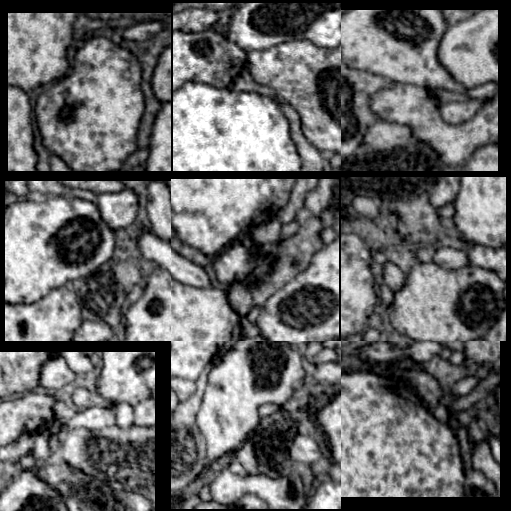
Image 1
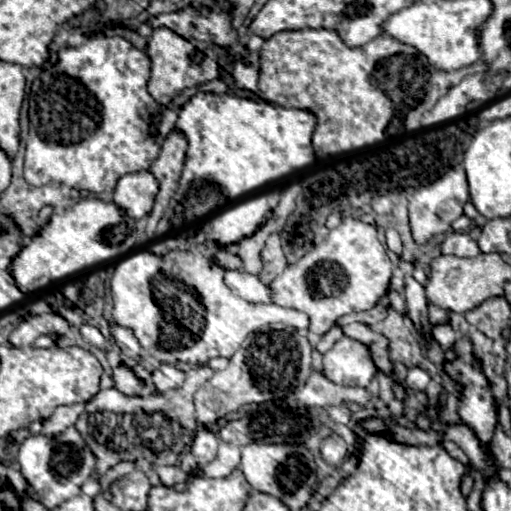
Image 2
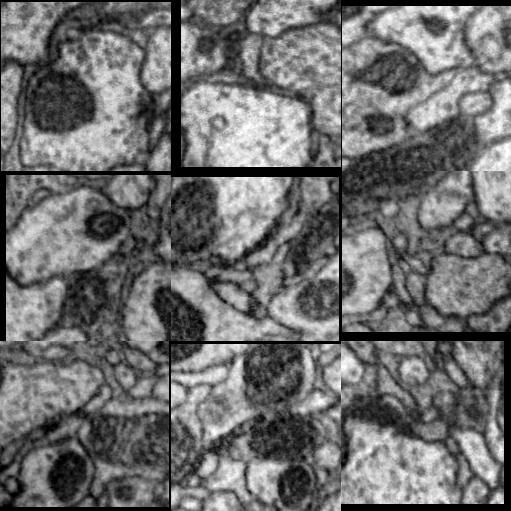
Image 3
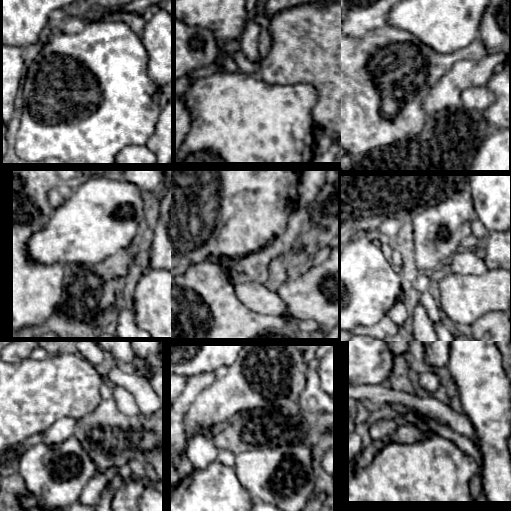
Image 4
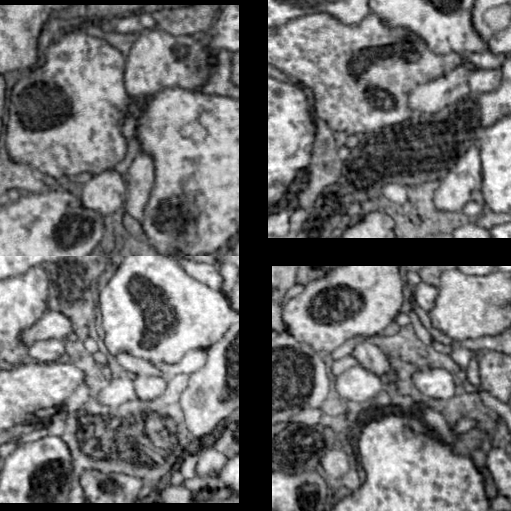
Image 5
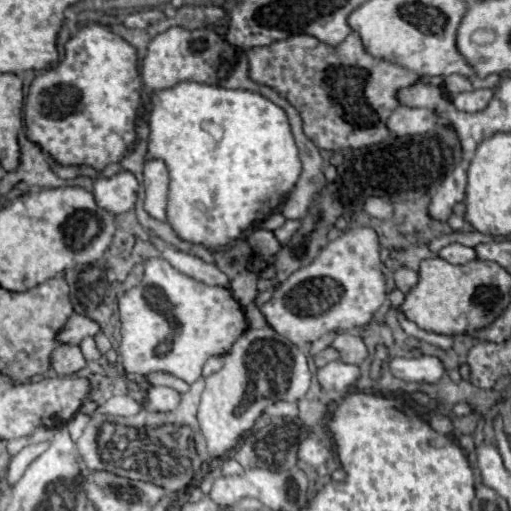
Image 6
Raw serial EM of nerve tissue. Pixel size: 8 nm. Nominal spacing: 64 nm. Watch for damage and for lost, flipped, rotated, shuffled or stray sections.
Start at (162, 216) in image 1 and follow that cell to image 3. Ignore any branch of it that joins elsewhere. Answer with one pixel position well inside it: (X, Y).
(159, 165)

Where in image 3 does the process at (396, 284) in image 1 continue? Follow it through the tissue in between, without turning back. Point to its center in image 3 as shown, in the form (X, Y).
(416, 285)

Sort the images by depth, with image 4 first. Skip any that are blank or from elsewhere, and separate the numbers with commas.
4, 2, 3, 5, 6, 1

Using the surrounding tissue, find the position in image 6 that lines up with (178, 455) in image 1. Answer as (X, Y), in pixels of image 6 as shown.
(178, 457)

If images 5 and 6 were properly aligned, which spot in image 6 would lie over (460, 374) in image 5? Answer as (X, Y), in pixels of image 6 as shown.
(444, 364)

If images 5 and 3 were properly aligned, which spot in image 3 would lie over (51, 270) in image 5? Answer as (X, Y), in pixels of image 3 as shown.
(74, 282)

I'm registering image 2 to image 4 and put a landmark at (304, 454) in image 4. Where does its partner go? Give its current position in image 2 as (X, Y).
(311, 445)

